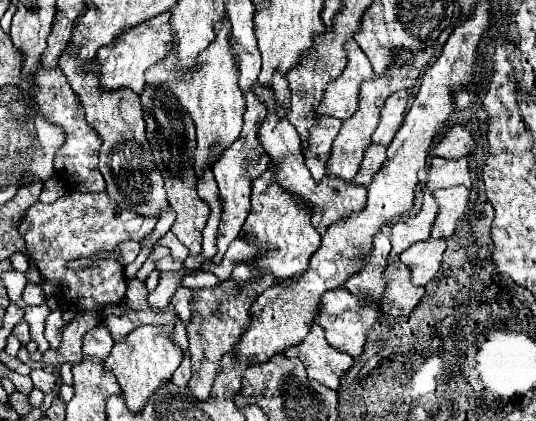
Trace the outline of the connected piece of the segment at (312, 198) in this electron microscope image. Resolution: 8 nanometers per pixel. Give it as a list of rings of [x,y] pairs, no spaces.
[[[253,86],[253,92],[259,94],[259,98],[267,104],[267,118],[259,130],[259,140],[261,146],[267,150],[267,154],[271,156],[271,166],[275,166],[275,174],[277,174],[277,182],[289,190],[291,194],[295,194],[297,200],[301,200],[304,204],[309,204],[312,216],[311,222],[314,227],[324,226],[328,228],[331,224],[343,220],[345,216],[351,216],[357,210],[363,210],[367,204],[367,188],[365,186],[355,186],[355,184],[343,184],[343,180],[333,178],[333,176],[325,176],[321,182],[315,184],[309,168],[303,162],[303,152],[301,152],[301,138],[295,130],[295,126],[291,126],[291,122],[287,118],[277,118],[275,116],[275,100],[273,100],[273,92],[265,90],[261,86]]]

